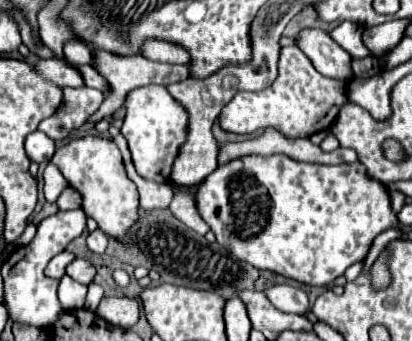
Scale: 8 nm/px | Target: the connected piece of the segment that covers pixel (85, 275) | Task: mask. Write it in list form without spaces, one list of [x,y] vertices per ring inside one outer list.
[[[74,259],[68,267],[66,267],[66,275],[70,275],[74,281],[82,283],[82,285],[88,285],[94,275],[96,275],[96,269],[92,267],[90,261],[86,259]]]

